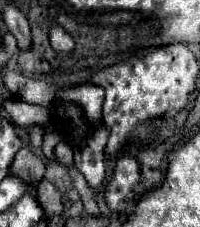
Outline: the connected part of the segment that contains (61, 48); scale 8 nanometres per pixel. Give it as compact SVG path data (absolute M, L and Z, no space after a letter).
M59 26L51 28L49 36L51 36L51 46L53 46L55 52L71 52L73 46L75 46L73 38L63 28L59 28Z

